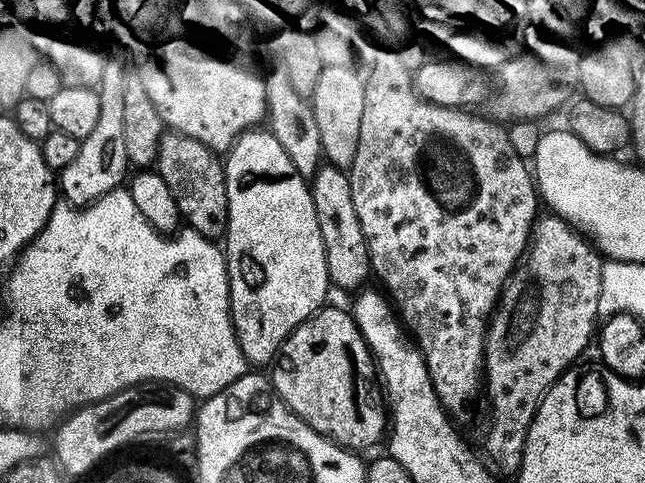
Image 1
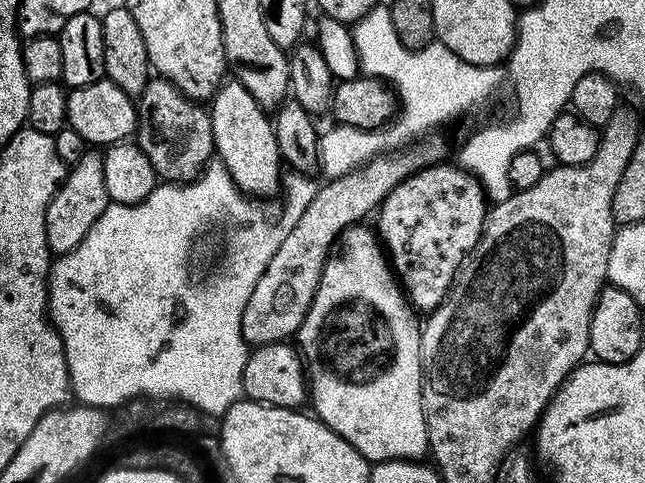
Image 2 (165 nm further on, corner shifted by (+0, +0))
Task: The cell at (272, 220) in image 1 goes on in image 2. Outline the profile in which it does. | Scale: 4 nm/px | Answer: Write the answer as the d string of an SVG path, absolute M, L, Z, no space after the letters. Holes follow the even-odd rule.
M235 78L221 83L220 87L217 88L215 96L210 101L210 111L216 152L224 169L232 175L232 181L236 183L237 188L256 198L272 196L275 192L277 195L282 188L282 171L280 172L282 157L278 150L278 142L272 129L273 121L270 119L269 113L261 108L260 103L250 94L250 90L246 90L246 86L242 86L240 81Z

